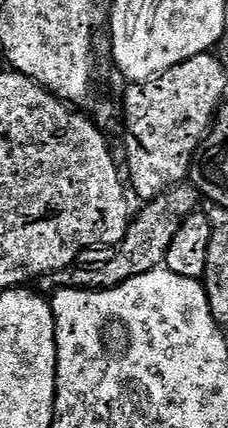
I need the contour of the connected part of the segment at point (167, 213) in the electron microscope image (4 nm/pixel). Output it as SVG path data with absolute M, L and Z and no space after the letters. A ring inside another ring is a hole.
M187 181L169 188L156 199L146 200L140 211L138 208L127 229L127 235L109 261L94 267L75 265L65 271L54 271L38 280L38 290L43 293L54 293L65 287L74 287L76 291L108 291L133 277L141 277L141 273L160 270L169 253L169 245L173 245L173 237L177 237L177 229L181 229L181 225L190 215L196 214L198 207L195 206L198 203L201 203L201 196Z

